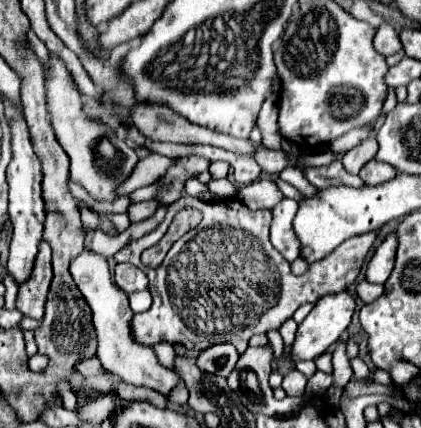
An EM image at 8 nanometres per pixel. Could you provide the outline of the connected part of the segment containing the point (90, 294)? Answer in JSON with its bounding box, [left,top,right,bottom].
[69,246,177,394]

